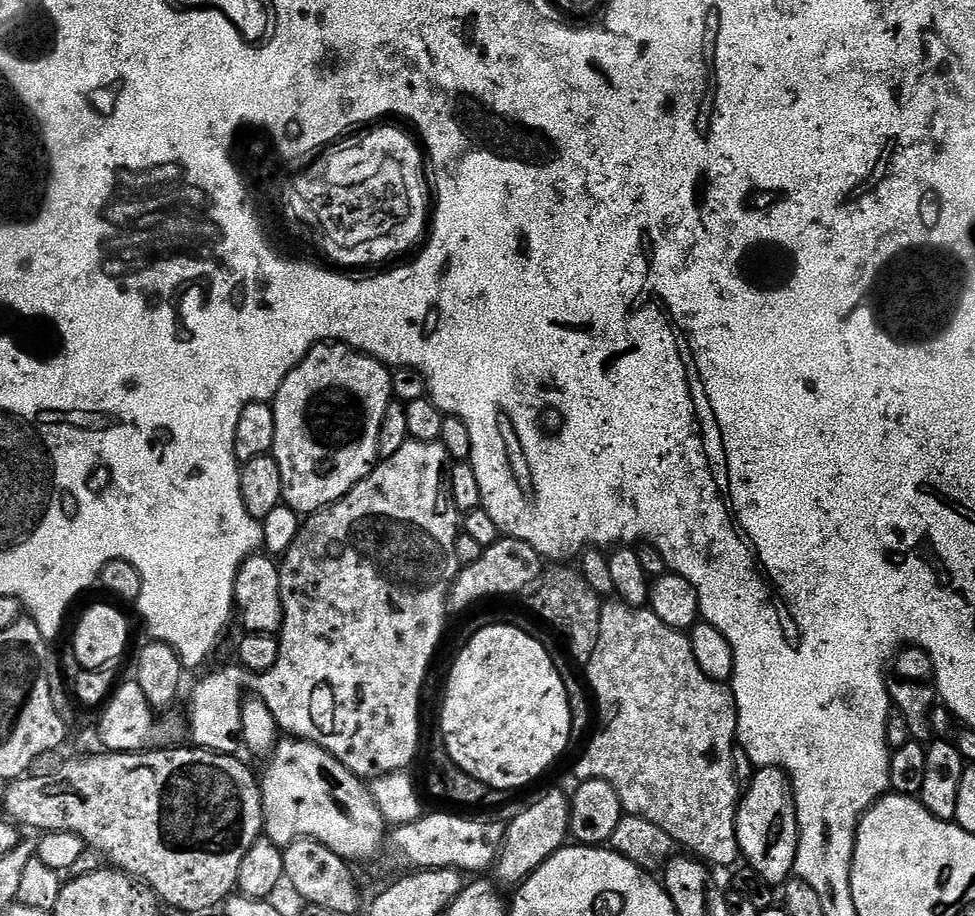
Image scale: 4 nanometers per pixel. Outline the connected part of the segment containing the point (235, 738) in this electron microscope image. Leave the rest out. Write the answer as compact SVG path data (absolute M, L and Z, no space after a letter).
M233 668L202 677L193 686L192 697L188 700L186 732L190 740L192 736L191 743L197 749L219 752L222 756L236 756L242 748L242 706L246 699L246 691L244 692L243 682L236 677L237 669Z

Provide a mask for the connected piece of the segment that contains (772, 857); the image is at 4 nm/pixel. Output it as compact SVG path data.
M761 768L746 788L736 810L736 833L743 863L748 863L752 867L749 869L768 884L783 885L793 875L800 845L792 779L780 768Z

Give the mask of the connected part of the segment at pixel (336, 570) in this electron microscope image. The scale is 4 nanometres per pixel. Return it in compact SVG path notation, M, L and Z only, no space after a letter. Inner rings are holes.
M409 440L406 446L402 446L402 450L398 450L398 454L394 454L394 458L377 463L376 467L362 482L358 482L347 492L344 497L332 504L329 508L322 509L321 512L313 512L300 525L300 533L294 538L294 542L288 547L280 565L280 589L282 590L282 606L284 607L284 624L280 627L278 639L280 641L280 649L278 650L278 662L274 662L274 666L270 666L268 672L261 672L253 675L251 691L260 697L260 700L270 708L270 714L274 714L274 718L278 722L281 733L287 734L289 737L298 740L309 740L311 744L322 746L322 750L326 750L338 762L342 762L342 766L350 769L355 776L361 778L375 778L385 776L391 772L402 772L411 769L411 764L416 760L416 751L420 748L420 691L424 688L424 679L428 676L428 663L432 660L432 655L436 652L436 647L440 644L440 639L444 636L444 623L448 620L448 612L450 613L450 597L452 595L452 583L455 582L457 574L459 574L462 565L456 557L456 537L462 528L462 514L454 506L452 501L452 492L448 489L449 473L444 472L444 463L449 463L450 457L448 451L444 449L443 443L422 444L417 440Z

